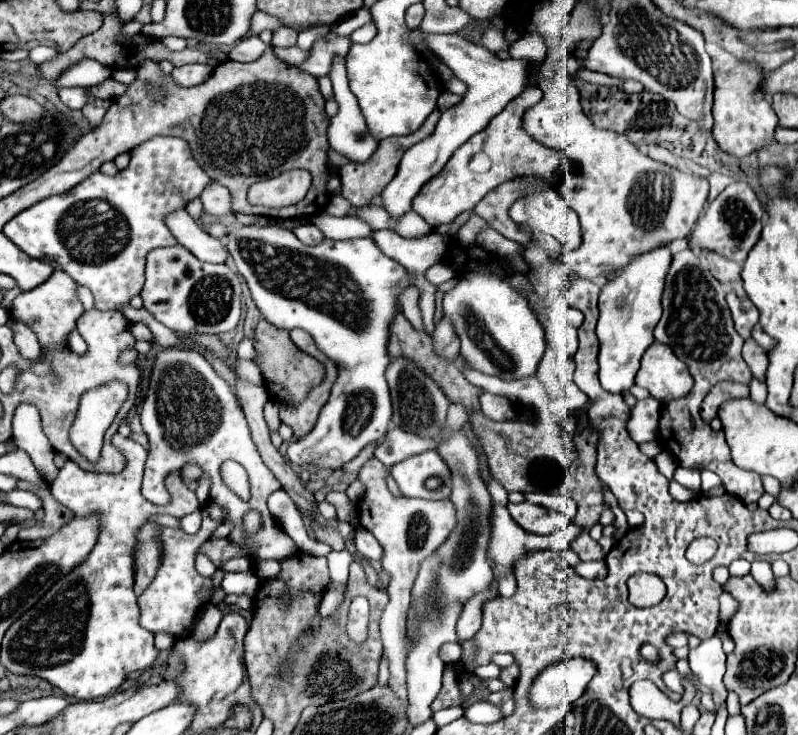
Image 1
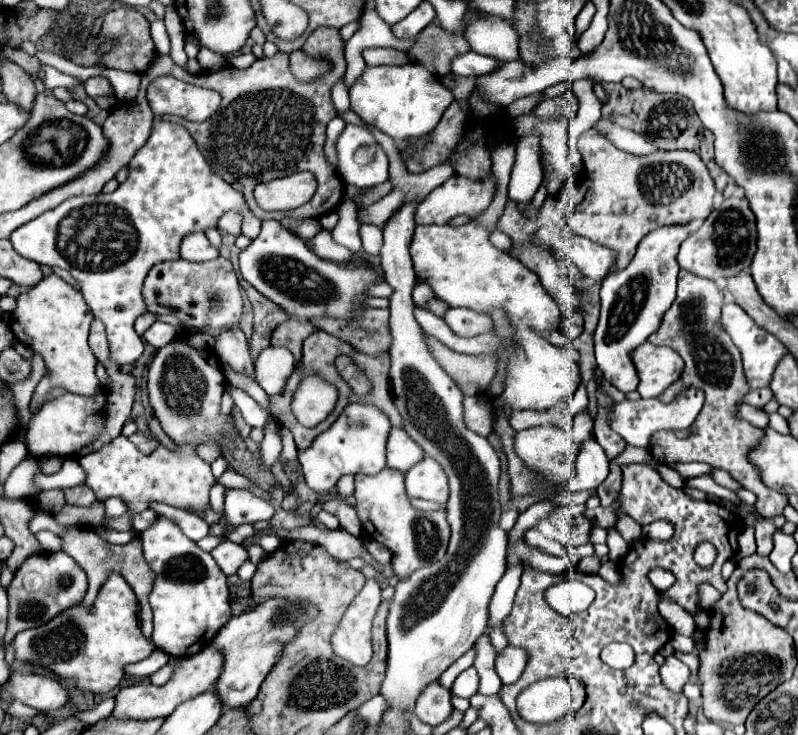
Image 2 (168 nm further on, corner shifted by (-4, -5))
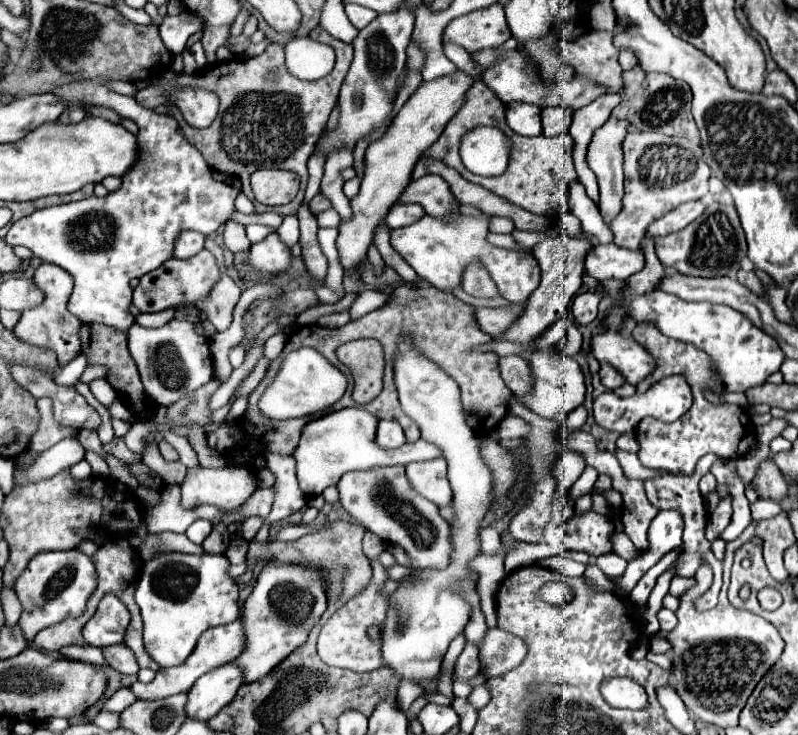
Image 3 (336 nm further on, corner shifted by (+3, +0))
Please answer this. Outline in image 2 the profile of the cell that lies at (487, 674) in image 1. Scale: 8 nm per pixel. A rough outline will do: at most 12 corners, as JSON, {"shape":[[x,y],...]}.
{"shape":[[470,666],[452,684],[452,694],[478,692],[478,672]]}

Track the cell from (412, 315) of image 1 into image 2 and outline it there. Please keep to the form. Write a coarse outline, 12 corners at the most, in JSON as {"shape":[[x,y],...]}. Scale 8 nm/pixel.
{"shape":[[424,282],[414,286],[412,298],[416,306],[434,298]]}

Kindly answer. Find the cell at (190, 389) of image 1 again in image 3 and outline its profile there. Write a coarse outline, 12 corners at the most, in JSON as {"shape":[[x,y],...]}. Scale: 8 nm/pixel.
{"shape":[[193,323],[133,325],[145,393],[171,405],[213,379],[209,341]]}

